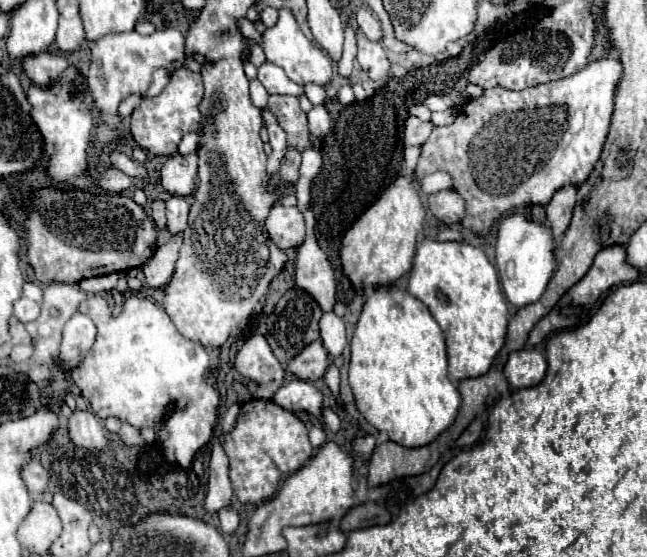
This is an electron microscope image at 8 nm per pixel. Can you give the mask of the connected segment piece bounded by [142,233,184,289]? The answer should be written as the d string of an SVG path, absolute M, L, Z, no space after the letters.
M172 235L172 239L164 245L160 245L156 249L156 253L152 255L152 259L142 265L142 273L146 277L146 283L152 287L152 289L160 289L164 287L170 277L174 275L174 265L178 261L178 255L180 255L180 247L182 247L182 235Z

